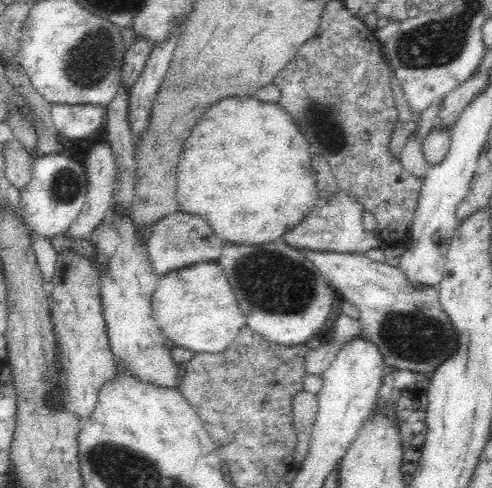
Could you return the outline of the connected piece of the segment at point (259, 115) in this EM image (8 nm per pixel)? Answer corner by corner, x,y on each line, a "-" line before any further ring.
224,98
216,104
212,104
206,112
204,118
200,118
200,122
196,122
196,126
192,128
192,134
186,138
184,142
184,150
180,154
180,162
178,162
178,174
176,174
176,198
179,204
179,210
188,214
196,214
201,216
212,226
212,230
218,234
218,238
226,240
226,243
236,242
236,244
262,244
262,242
272,242
280,240
282,234
292,230
304,220
304,217
318,204
318,187
316,187
315,172
313,171
311,162
311,153
308,141
304,138
299,127
292,117
276,104
270,102
260,102
256,98

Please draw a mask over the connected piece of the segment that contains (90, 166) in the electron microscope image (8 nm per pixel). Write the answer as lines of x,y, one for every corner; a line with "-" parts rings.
102,139
102,142
96,142
90,150
86,152
86,158
82,164
87,176
87,195
80,214
72,222
70,228
66,230
65,236
89,240
91,234
95,232
96,227
103,221
104,215
113,204
115,189
115,158
112,152
112,145

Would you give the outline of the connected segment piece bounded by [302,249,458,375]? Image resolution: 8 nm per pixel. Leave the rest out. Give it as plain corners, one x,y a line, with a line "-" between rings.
302,251
340,297
360,310
360,334
378,346
387,370
394,367
430,375
456,350
456,331
440,307
438,287
413,286
397,266
376,262
365,254

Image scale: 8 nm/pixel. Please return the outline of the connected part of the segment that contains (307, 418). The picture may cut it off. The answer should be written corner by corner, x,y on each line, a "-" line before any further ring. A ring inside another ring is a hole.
302,389
294,395
294,398
291,402
291,407
294,430
296,433
296,439
298,439
298,442
296,442
296,448
294,448
293,466
300,468
300,465
302,464
302,462
304,462
304,458
306,458
306,455
309,452
313,426
319,409
317,395

